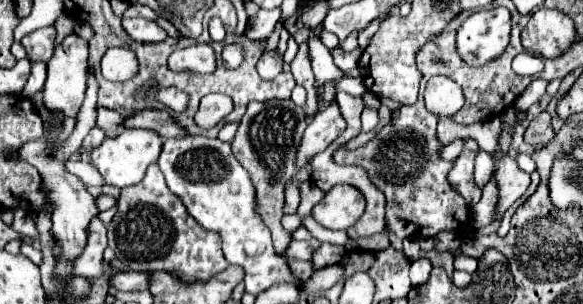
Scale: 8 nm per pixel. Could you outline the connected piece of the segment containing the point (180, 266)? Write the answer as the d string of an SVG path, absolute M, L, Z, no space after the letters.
M152 164L152 168L148 168L140 184L122 188L118 212L110 222L108 240L110 248L116 252L116 258L130 270L166 270L190 284L196 280L208 280L230 266L224 258L219 234L204 230L186 212L182 200L168 190L158 164Z

